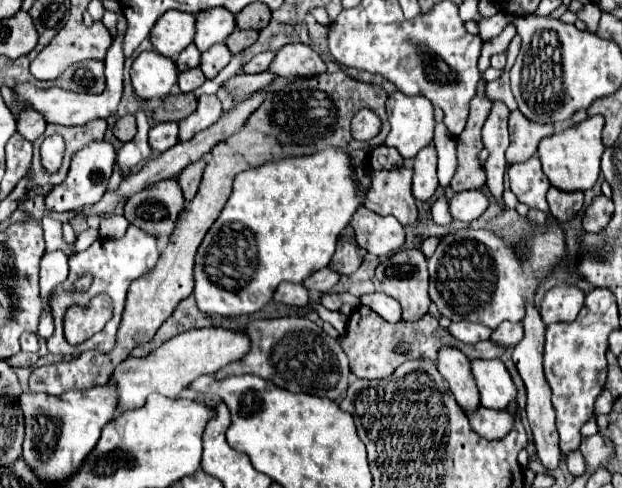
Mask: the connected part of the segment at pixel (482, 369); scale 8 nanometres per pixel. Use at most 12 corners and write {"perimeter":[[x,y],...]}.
{"perimeter":[[473,359],[481,405],[507,409],[517,389],[501,359]]}

